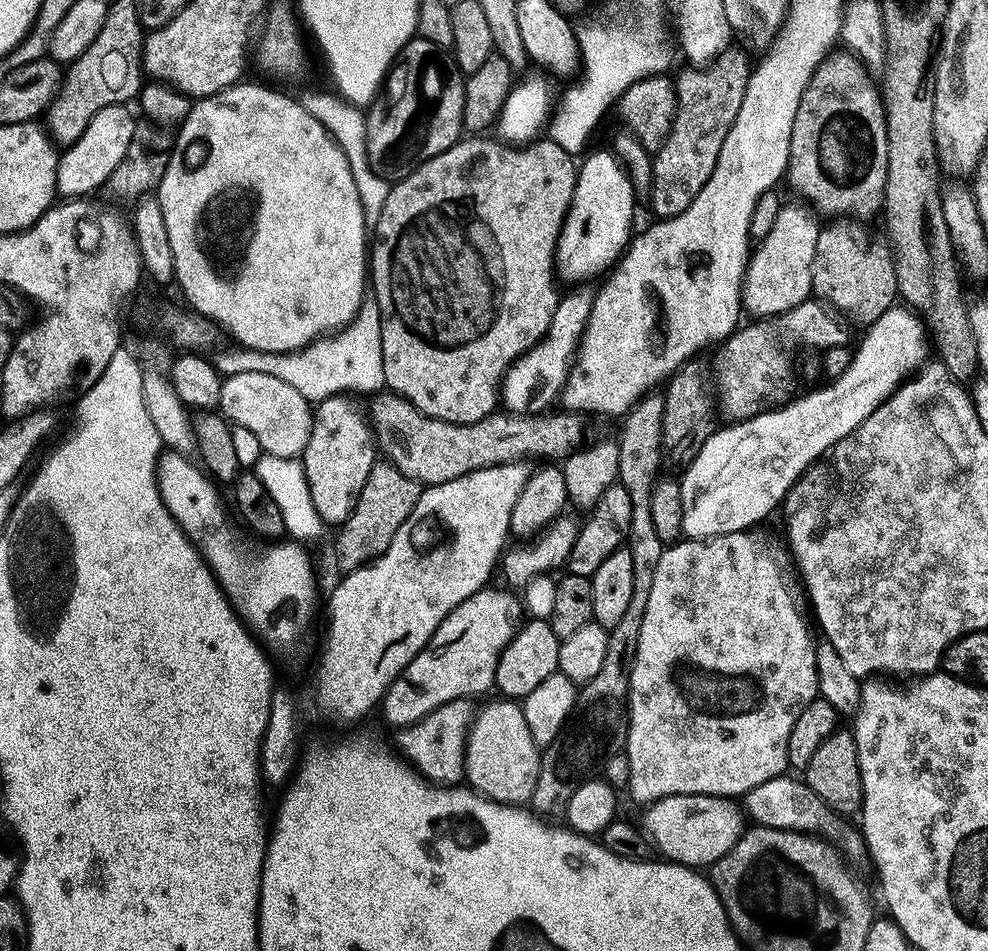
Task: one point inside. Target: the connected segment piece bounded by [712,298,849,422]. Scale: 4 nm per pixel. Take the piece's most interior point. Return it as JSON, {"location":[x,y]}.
{"location":[753,370]}

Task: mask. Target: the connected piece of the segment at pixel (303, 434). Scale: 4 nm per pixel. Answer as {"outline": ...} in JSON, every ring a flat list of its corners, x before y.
{"outline":[[247,372,222,379,222,398,218,409,225,420,238,426,246,426,258,438,261,453,287,460,303,453,312,429,313,409,310,401,294,386,282,382,270,374]]}

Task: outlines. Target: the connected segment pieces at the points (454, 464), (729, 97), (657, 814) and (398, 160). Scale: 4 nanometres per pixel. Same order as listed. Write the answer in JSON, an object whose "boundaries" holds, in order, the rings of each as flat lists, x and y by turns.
{"boundaries":[[[387,390,373,395,372,409,366,415,372,425,372,434,376,441,379,455,406,474,406,478,416,481,421,486,450,482,454,478,462,478,462,474,470,474,474,470,493,468,499,464,515,464,527,461,527,456,549,456,549,461,563,462,571,452,576,452,585,443,588,430,577,413,567,410,545,410,539,414,513,414,503,410,491,412,486,418,469,424,442,422,438,418,430,418,422,414,406,398,397,396]],[[729,47,711,66,688,66,685,72,675,73,676,117,672,132,652,162,650,197,655,215,661,220,682,214,714,174,722,142,726,142,726,134,730,134,730,126,738,118,748,85,749,53,736,47]],[[667,796,647,805,643,812,644,817,638,820,638,824,651,847,660,851,665,861,693,870,707,869,721,860,746,831,746,816,741,805,726,796]],[[413,38,407,40,382,85,382,91,366,112,366,150,373,172,389,182,406,178,415,168,430,158,442,154,461,139,464,126,465,73,456,66,455,59,445,49,436,48,434,42]]]}

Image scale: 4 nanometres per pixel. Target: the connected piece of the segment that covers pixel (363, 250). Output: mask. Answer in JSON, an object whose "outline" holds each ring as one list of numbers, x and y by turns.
{"outline":[[238,83,232,88,222,90,213,96,205,96,204,99,193,103,190,114,183,124,179,125,177,132,180,133,175,133,172,157,166,166,166,174,162,174,158,199,162,210,162,218,166,218,166,234,170,234,170,250,174,250,174,270,176,271,174,280,177,285,180,283,180,288,184,291,185,298,188,299,187,307,191,311,205,316,207,320,212,320,220,325,227,335,229,332,237,340,235,343,241,348,249,348,255,352,299,352,301,348,308,347,312,341,320,339,321,336,327,336,345,328,358,314,360,304,366,299,366,289,370,284,370,228,364,222,362,202,358,198,358,189,354,186,354,174,350,174,350,162,338,146,336,139,326,130,326,126,322,126,322,122,318,122,318,118,314,118,314,114,310,114,310,110,306,110,299,99,295,100,294,97,287,96,284,92,275,92,274,89,267,88,264,84,248,83]]}

